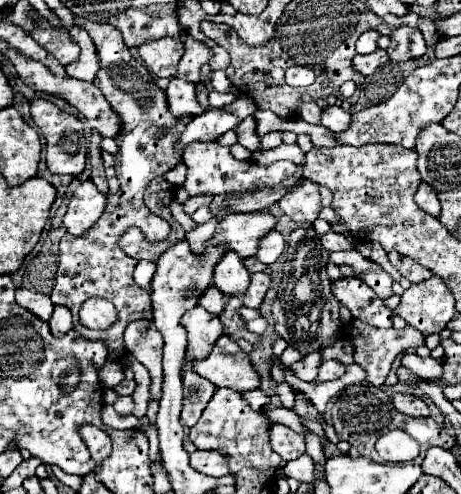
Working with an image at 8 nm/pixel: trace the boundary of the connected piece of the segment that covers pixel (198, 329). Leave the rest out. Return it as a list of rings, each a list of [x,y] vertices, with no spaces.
[[[201,305],[189,309],[185,317],[181,317],[181,323],[187,329],[187,361],[191,363],[193,359],[201,359],[211,347],[213,341],[223,333],[221,319]]]

